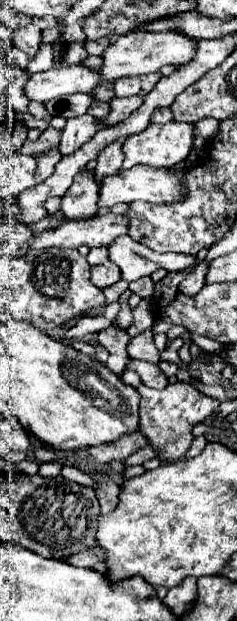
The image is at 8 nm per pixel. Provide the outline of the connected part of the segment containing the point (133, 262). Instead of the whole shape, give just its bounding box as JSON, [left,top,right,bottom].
[108,236,196,282]

